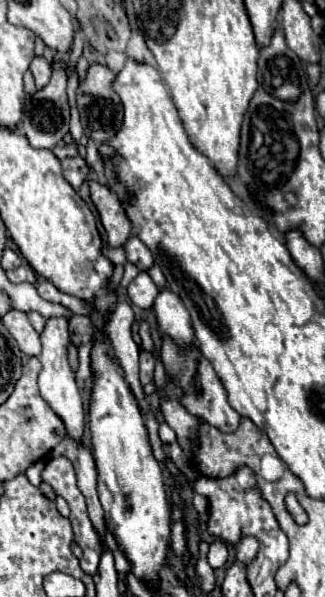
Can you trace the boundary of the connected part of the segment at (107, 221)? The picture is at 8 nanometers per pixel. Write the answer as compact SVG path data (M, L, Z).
M91 181L91 199L99 211L99 219L107 233L109 247L123 247L131 237L131 223L119 205L119 199L101 183Z

